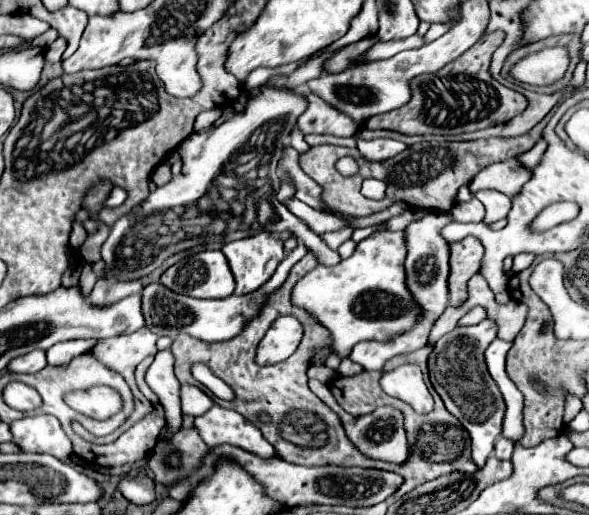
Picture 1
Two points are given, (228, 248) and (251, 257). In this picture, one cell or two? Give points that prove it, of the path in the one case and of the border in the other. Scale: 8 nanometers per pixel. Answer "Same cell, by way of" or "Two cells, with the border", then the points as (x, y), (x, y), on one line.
Same cell, by way of (232, 246)

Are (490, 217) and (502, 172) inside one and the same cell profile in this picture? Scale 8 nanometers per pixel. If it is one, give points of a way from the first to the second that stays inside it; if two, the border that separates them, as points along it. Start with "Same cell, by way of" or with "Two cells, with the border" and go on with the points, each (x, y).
Two cells, with the border (474, 194), (482, 189), (493, 189), (495, 191), (500, 191), (500, 193), (504, 193), (504, 195), (507, 195), (507, 197), (512, 198)

